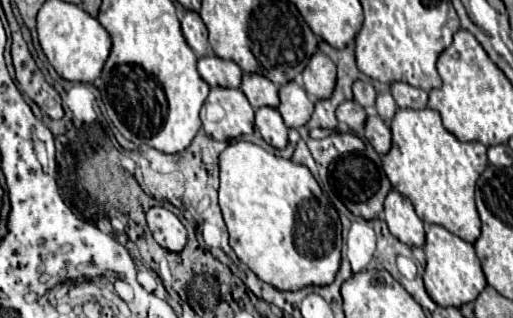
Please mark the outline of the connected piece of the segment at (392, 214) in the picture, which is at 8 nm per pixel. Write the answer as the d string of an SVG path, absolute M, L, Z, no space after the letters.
M391 191L385 199L385 223L389 231L409 247L425 245L425 225L417 217L411 201L403 197L399 191Z

